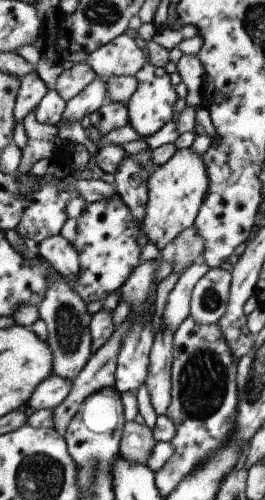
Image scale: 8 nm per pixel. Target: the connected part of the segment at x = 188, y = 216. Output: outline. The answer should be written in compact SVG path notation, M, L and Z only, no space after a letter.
M190 148L176 150L166 163L159 165L147 177L147 200L142 219L137 223L140 234L158 249L172 243L181 231L193 224L208 180L205 165L198 154Z

